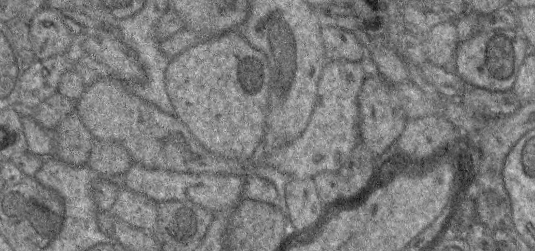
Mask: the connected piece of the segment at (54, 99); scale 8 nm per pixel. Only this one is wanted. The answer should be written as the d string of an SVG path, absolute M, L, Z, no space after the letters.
M58 91L29 112L41 127L52 130L69 114L76 111L77 101L72 101Z

